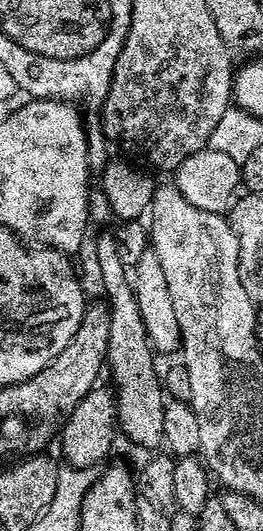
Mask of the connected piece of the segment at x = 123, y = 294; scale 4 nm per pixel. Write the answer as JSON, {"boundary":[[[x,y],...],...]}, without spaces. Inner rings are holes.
{"boundary":[[[112,231],[105,232],[96,237],[96,242],[104,297],[112,312],[106,367],[115,384],[113,393],[117,400],[116,423],[120,433],[122,430],[133,443],[143,448],[155,448],[164,443],[163,414],[166,403],[159,372],[156,372],[153,364],[153,349],[146,334],[128,269],[119,259],[116,235]]]}

